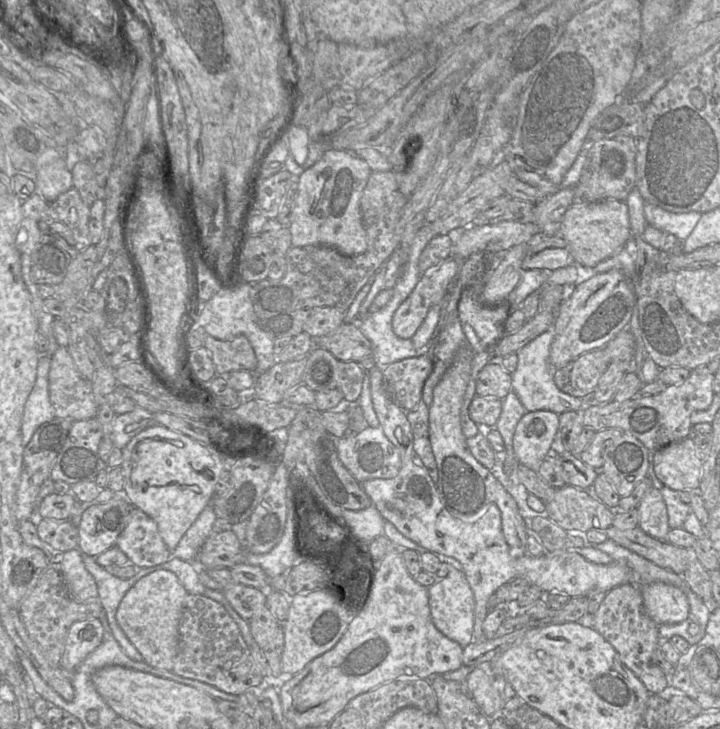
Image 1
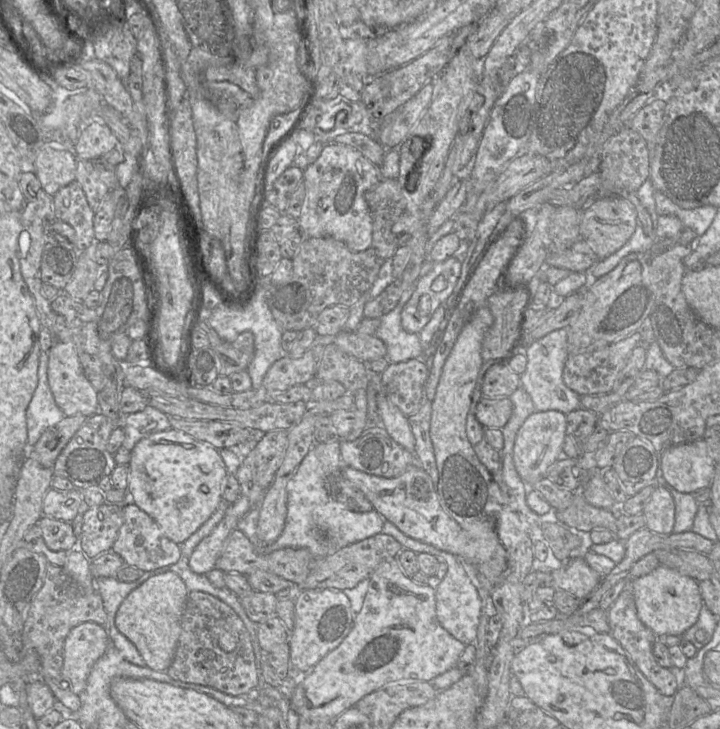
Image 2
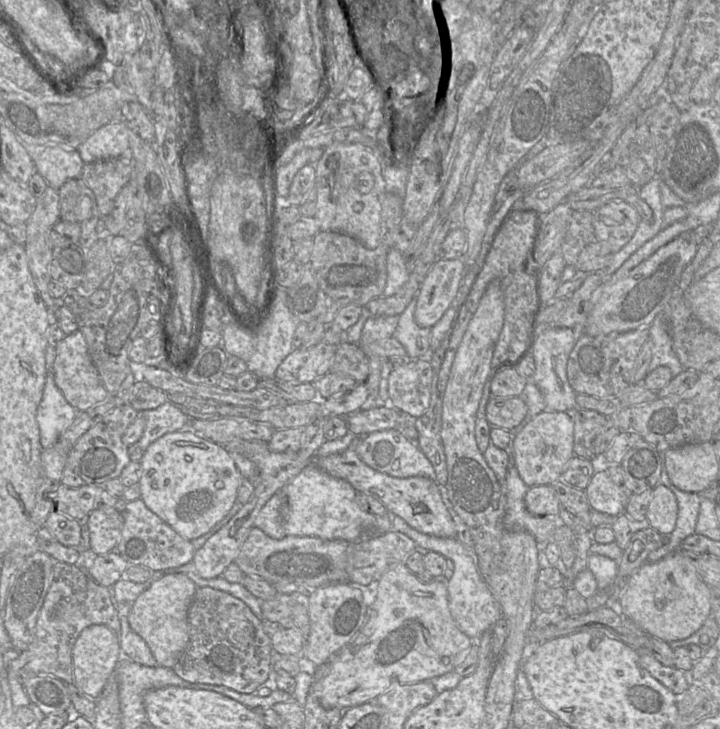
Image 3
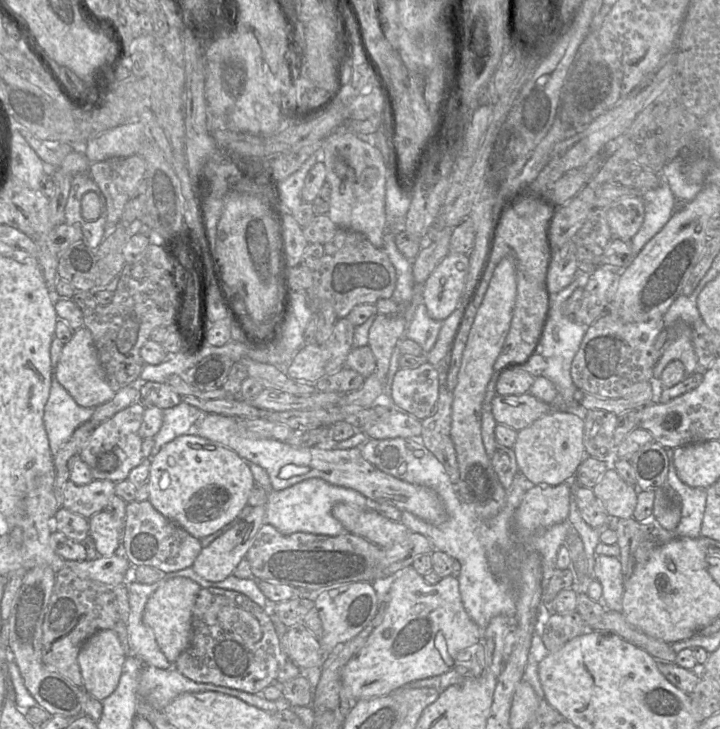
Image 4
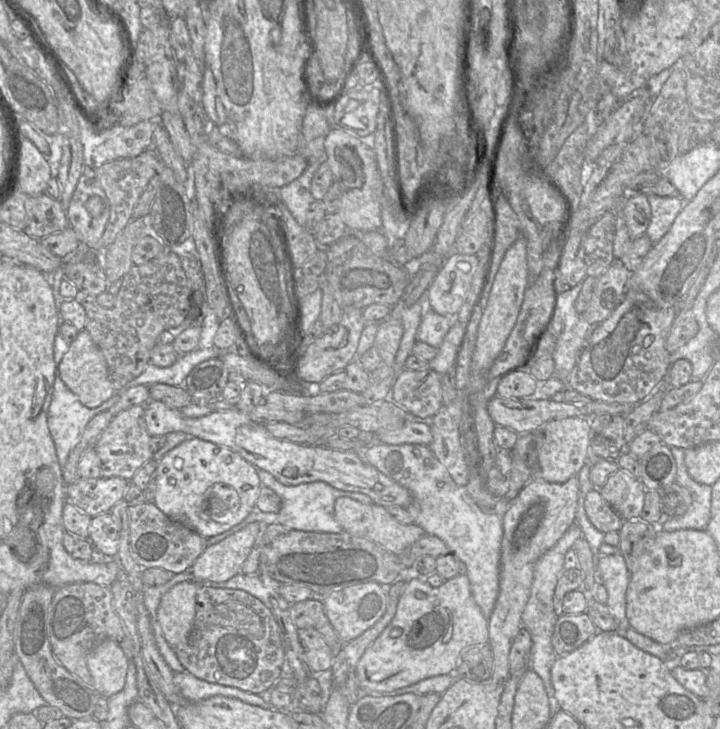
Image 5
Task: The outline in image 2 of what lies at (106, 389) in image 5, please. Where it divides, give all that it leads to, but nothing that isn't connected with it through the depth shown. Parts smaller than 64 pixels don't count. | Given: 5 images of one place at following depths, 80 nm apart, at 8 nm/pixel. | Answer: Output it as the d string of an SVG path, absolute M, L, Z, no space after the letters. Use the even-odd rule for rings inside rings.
M72 341L58 342L49 351L48 381L55 402L66 417L84 415L88 418L98 413L97 392L84 374Z

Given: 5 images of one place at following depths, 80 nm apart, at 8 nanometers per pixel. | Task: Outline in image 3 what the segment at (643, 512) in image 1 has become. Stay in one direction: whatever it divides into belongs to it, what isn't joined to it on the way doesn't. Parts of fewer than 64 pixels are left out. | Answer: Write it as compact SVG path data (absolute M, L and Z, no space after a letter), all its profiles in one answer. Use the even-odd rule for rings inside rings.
M662 484L656 486L646 514L650 528L669 535L676 527L677 516L678 504L674 493Z

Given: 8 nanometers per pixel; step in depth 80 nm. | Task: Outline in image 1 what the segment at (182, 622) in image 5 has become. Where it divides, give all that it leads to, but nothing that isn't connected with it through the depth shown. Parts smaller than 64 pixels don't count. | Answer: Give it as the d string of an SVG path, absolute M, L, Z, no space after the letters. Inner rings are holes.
M158 570L142 577L121 600L116 612L117 623L148 665L162 670L173 669L179 644L178 628L187 595L173 572Z

